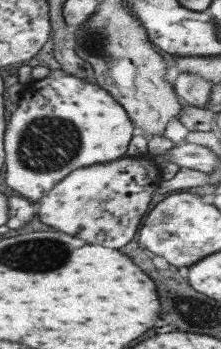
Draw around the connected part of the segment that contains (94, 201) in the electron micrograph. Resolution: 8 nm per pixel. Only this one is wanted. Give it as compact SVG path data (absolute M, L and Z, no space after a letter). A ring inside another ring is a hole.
M129 152L116 161L81 167L68 175L55 190L45 194L44 199L38 201L39 210L37 214L39 219L54 230L74 235L87 243L120 249L136 237L138 227L140 227L146 211L150 209L154 193L160 187L160 183L164 181L161 167L162 164L157 163L152 154L148 152L142 155Z

